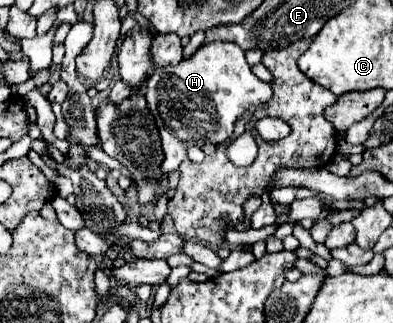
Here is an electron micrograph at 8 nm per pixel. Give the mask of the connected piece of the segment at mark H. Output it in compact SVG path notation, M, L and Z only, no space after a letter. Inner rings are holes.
M231 42L203 44L191 58L181 60L177 66L155 68L145 82L145 98L163 142L165 158L161 172L171 174L179 168L187 158L187 142L195 142L199 148L207 142L225 142L233 132L235 120L243 112L265 104L271 96L271 86L251 72L245 52Z

